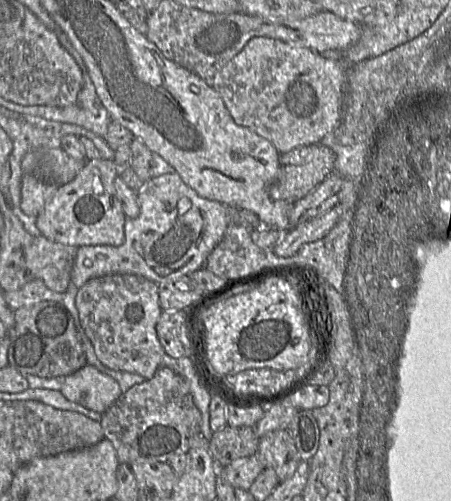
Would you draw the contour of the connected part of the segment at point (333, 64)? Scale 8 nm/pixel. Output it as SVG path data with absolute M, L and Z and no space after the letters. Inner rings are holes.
M254 37L246 43L237 55L217 71L211 85L220 94L232 118L238 125L247 127L261 137L269 140L279 153L282 154L301 146L318 143L337 127L341 119L346 74L350 66L344 59L326 58L307 47L290 44L271 37Z

